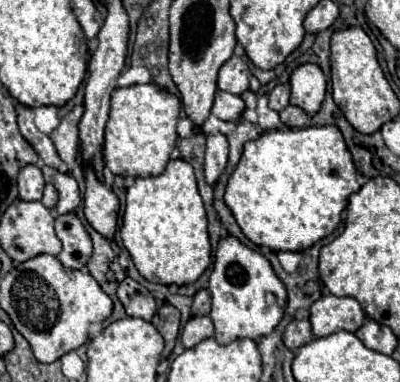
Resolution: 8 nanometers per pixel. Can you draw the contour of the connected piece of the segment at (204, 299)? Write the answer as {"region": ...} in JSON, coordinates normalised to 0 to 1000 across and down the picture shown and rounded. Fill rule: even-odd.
{"region":[[[505,757],[485,772],[480,825],[520,825],[520,819],[525,819],[525,767],[515,757]]]}

